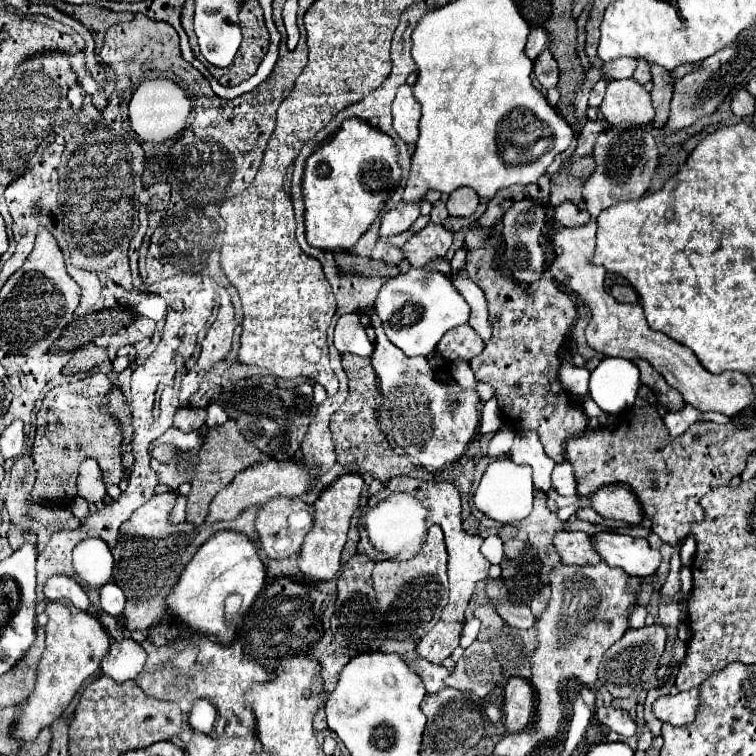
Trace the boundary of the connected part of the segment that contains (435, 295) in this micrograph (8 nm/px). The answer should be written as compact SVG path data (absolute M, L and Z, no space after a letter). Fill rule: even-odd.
M409 267L407 273L399 273L397 277L391 277L383 283L377 301L375 301L375 309L377 315L381 315L383 321L383 329L385 335L389 337L389 341L393 345L397 345L405 355L413 357L413 355L423 355L427 357L431 351L435 351L437 343L441 341L441 337L457 327L469 321L471 315L471 307L469 303L463 299L463 295L453 287L451 279L439 271L427 271L425 267ZM405 305L415 305L419 309L423 309L421 319L409 327L401 327L401 325L391 325L391 317L395 313L399 313Z

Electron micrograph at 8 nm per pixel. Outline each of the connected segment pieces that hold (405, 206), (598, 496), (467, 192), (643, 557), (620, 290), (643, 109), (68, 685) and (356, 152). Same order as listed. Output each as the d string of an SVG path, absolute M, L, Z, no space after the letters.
M421 199L413 203L405 203L405 201L395 203L395 207L389 209L381 219L381 237L391 237L407 231L421 215L419 205L421 205Z
M621 485L601 487L591 497L591 507L609 521L625 521L627 525L637 525L643 519L643 509L635 493Z
M455 189L449 199L447 199L447 209L449 209L449 215L453 217L467 217L467 215L473 215L477 211L477 205L479 205L479 195L473 193L473 189Z
M595 533L595 549L611 567L621 567L633 577L655 575L661 563L661 553L647 539L635 539L621 533Z
M613 285L613 291L621 303L637 303L637 295L629 285Z
M635 79L609 81L601 113L611 125L621 121L627 123L649 123L655 117L651 95Z
M49 601L45 613L49 617L45 625L47 645L39 665L39 679L13 729L13 735L23 741L33 741L43 727L49 727L69 707L79 687L99 669L101 657L109 651L109 635L91 613L59 601Z
M347 119L339 131L321 147L317 147L305 163L303 175L303 197L305 197L305 233L307 241L313 247L325 251L347 251L351 249L361 233L369 229L369 225L377 219L379 207L389 199L389 195L397 189L401 181L401 167L397 163L399 151L395 141L371 127L367 121L361 119Z

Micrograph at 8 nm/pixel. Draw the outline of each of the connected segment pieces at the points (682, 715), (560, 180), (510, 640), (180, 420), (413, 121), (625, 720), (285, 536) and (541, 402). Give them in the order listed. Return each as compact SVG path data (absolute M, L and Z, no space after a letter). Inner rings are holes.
M697 689L677 693L677 695L661 695L653 703L653 715L663 723L685 725L695 719L697 713Z
M591 155L561 163L559 171L551 175L551 205L561 205L563 201L579 203L581 195L581 181L589 177L595 169L595 161Z
M493 603L477 607L475 617L481 621L481 633L477 639L493 645L495 657L503 667L503 675L529 679L529 653L537 647L535 631L505 625L505 621L495 611Z
M185 407L185 409L177 409L175 417L173 417L173 425L185 433L189 431L197 431L205 425L205 409L203 407Z
M405 83L397 89L393 101L393 129L405 143L417 141L417 123L421 117L421 107L413 97L411 87Z
M599 707L595 711L595 717L599 723L607 725L609 729L617 731L619 735L623 735L625 739L627 737L633 737L635 731L637 731L637 725L633 723L633 719L629 717L627 711L619 709L619 707Z
M273 497L267 503L263 503L255 517L255 529L259 533L261 549L271 559L285 559L289 555L299 553L303 545L303 537L313 525L313 505L301 505L291 497ZM297 511L297 513L295 513Z
M489 243L467 251L467 275L483 289L493 323L493 339L469 361L475 379L491 383L503 413L519 429L535 429L545 453L555 463L561 463L565 459L567 437L587 429L583 407L569 399L557 379L561 365L557 351L577 319L577 307L569 295L557 289L547 277L537 281L537 291L533 293L531 289L523 289L511 277L503 277L503 273L493 267L493 249Z

